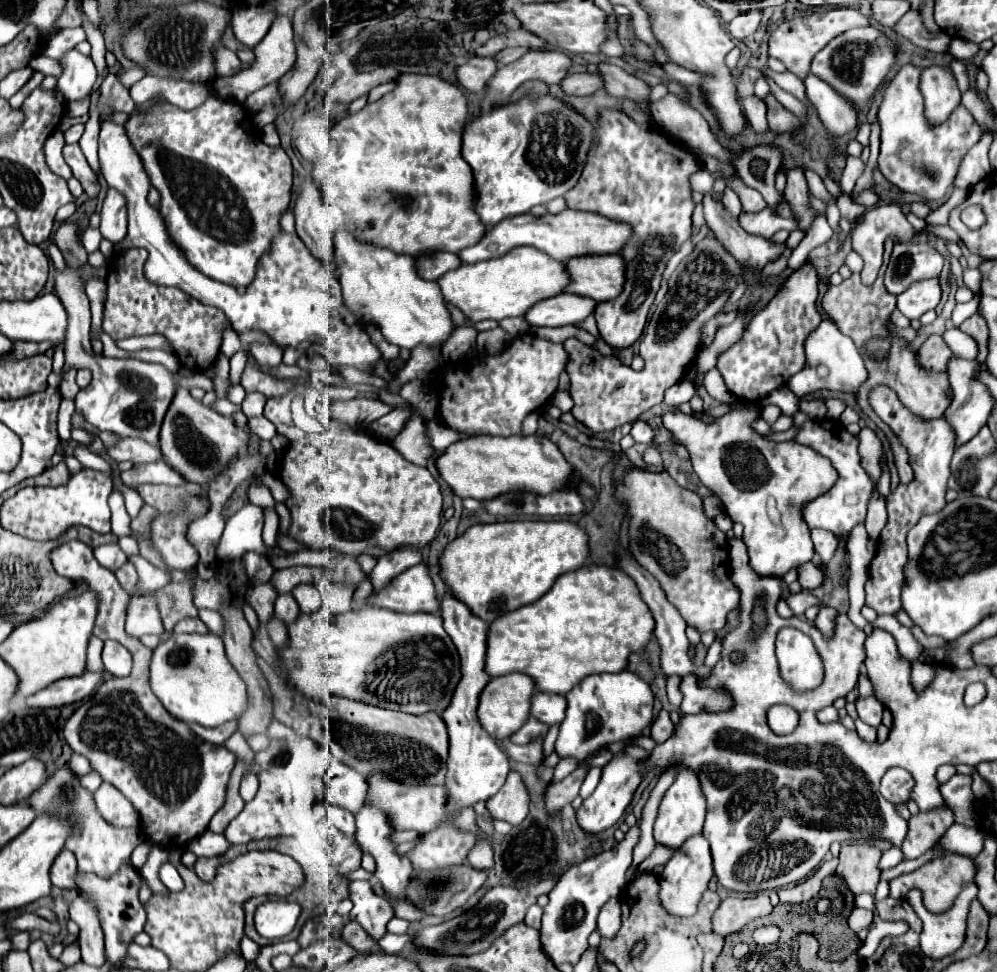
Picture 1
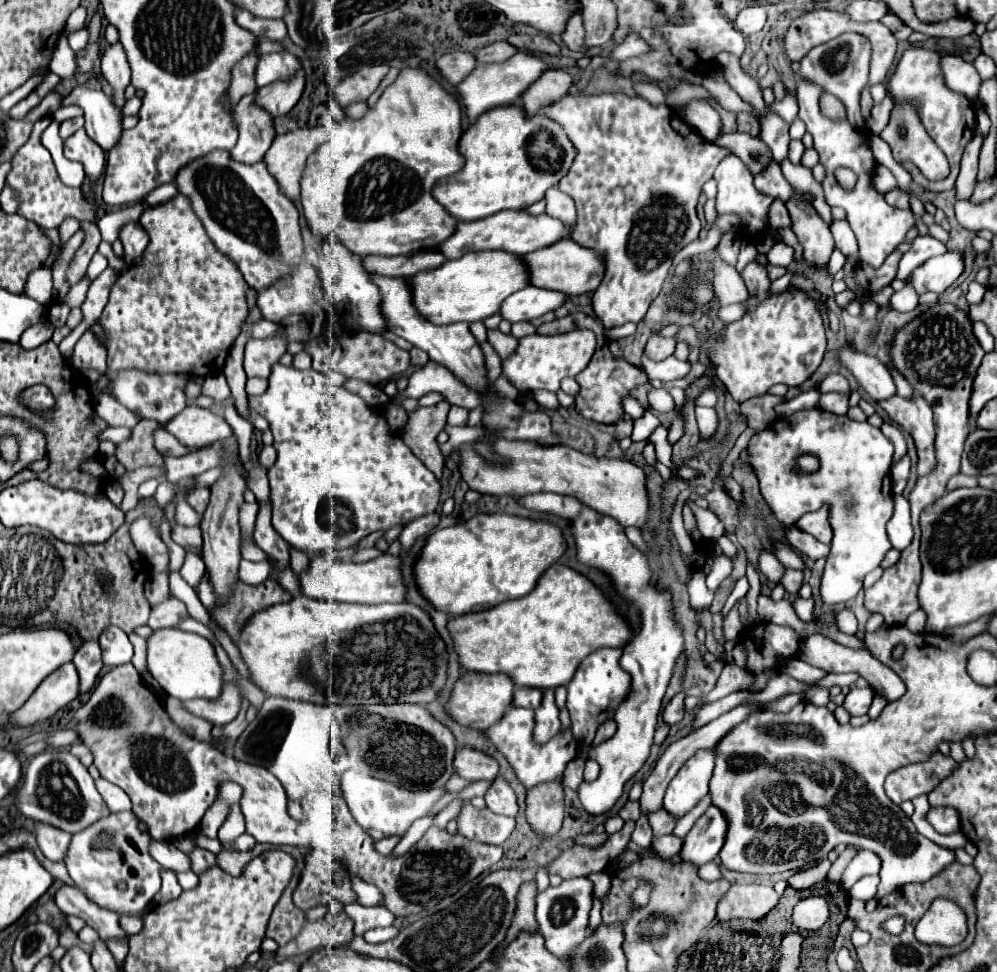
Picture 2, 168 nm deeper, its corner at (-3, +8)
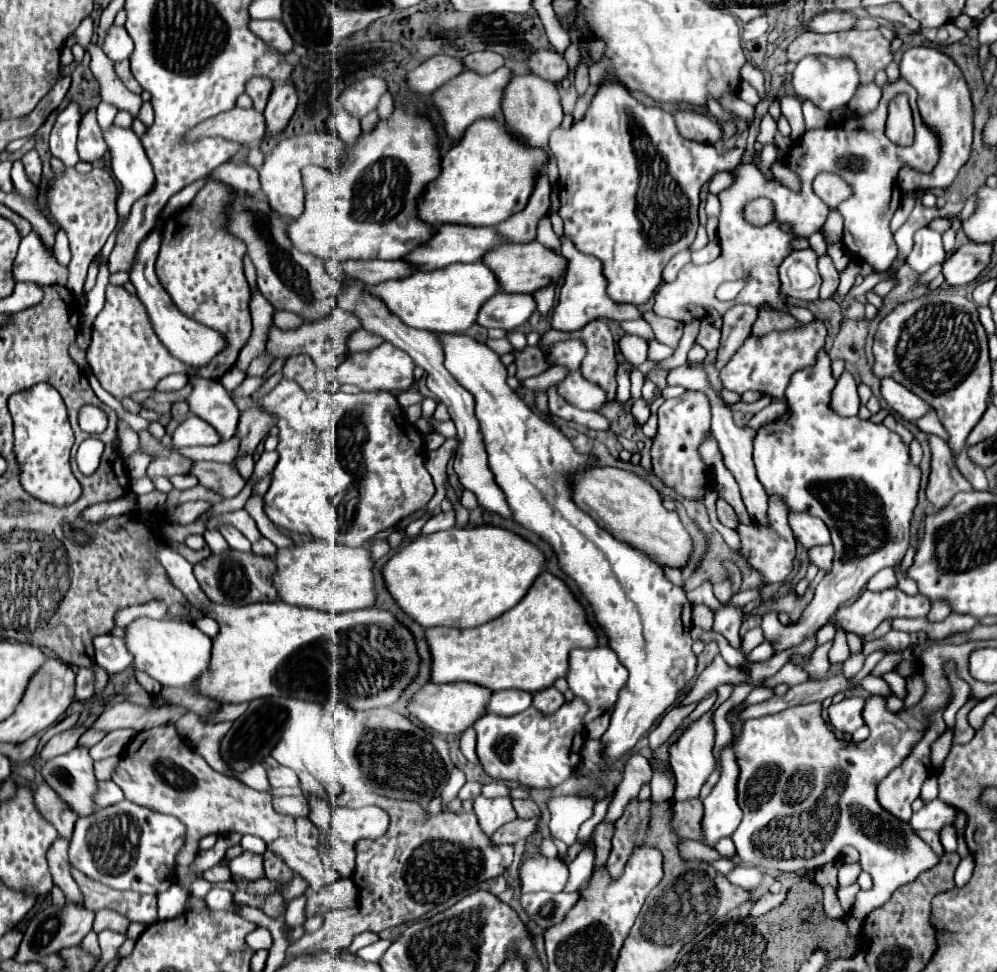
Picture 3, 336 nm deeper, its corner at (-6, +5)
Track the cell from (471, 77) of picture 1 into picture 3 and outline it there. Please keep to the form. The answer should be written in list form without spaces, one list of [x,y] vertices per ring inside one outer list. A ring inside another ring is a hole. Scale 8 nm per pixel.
[[[436,55],[432,59],[424,61],[422,65],[418,65],[416,69],[412,69],[406,79],[408,79],[408,85],[412,91],[430,95],[462,71],[464,71],[464,65],[460,59],[448,57],[448,55]]]

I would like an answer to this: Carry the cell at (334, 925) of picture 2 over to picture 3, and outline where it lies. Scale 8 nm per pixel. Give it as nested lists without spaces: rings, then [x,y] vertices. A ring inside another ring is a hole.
[[[374,793],[348,801],[348,807],[354,809],[366,805],[384,809],[390,825],[382,837],[364,839],[356,845],[356,871],[352,881],[360,887],[360,911],[348,915],[338,927],[336,937],[340,949],[348,949],[352,939],[362,931],[380,933],[386,927],[422,917],[446,901],[446,897],[502,875],[512,863],[512,845],[490,845],[474,813],[456,815],[442,811],[426,817],[416,801],[388,799]]]

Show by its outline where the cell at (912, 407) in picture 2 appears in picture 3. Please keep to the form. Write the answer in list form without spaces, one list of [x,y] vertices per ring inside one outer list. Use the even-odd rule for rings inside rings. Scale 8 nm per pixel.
[[[928,435],[931,449],[930,475],[926,497],[936,507],[942,509],[950,503],[950,499],[960,491],[970,491],[972,485],[962,477],[962,473],[952,465],[950,447],[938,435]]]

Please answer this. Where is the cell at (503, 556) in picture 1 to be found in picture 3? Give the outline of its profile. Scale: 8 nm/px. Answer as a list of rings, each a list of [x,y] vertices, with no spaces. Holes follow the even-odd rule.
[[[494,525],[446,529],[420,535],[382,569],[384,581],[404,613],[424,627],[478,627],[520,603],[546,563],[544,553],[522,535]]]

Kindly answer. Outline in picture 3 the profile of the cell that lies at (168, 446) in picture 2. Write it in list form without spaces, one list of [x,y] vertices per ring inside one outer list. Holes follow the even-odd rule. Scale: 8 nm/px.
[[[192,461],[190,473],[198,477],[198,481],[216,491],[222,493],[224,497],[236,497],[246,481],[242,481],[240,473],[226,463],[216,463],[216,461]]]

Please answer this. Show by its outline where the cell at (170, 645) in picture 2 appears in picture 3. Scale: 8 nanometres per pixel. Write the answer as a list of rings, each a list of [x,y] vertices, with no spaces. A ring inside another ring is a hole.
[[[136,619],[126,629],[126,645],[134,655],[134,665],[156,679],[162,687],[190,687],[210,669],[212,639],[206,637],[194,623],[150,621]]]

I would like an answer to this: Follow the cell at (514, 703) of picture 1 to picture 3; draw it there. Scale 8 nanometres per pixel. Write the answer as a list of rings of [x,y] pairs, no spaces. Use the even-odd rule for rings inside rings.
[[[428,683],[410,703],[410,711],[414,717],[418,717],[426,727],[430,727],[436,733],[462,735],[480,717],[486,715],[492,693],[494,693],[492,689],[486,689],[476,683],[444,683],[444,685]]]

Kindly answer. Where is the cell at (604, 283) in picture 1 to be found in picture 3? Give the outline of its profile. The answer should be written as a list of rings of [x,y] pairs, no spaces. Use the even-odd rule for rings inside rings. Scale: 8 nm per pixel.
[[[530,241],[524,245],[502,245],[490,251],[482,261],[490,269],[494,269],[494,273],[498,273],[498,279],[502,281],[502,289],[506,293],[534,293],[552,283],[560,283],[568,271],[568,259],[562,257],[556,249],[548,249],[538,241]]]

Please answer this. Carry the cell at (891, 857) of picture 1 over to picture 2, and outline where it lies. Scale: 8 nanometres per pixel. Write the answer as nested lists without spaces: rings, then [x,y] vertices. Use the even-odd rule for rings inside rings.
[[[859,850],[855,854],[855,858],[849,862],[849,866],[845,868],[841,886],[845,890],[849,890],[859,878],[863,878],[867,874],[877,874],[877,872],[879,872],[879,856],[867,852],[867,850]]]

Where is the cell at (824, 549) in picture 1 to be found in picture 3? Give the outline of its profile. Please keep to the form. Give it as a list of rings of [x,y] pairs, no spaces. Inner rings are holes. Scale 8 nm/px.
[[[790,513],[788,515],[790,529],[794,537],[806,547],[814,545],[828,545],[830,543],[830,531],[828,527],[814,515],[804,515],[804,513]]]

